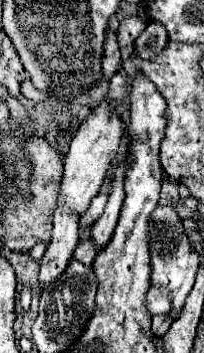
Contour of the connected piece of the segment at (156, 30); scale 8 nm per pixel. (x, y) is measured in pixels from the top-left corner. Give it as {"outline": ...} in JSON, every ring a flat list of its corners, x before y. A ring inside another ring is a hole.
{"outline":[[151,22,135,40,135,54,143,60,155,60,157,54,161,54,161,50,165,48,167,40,167,30,161,24]]}

